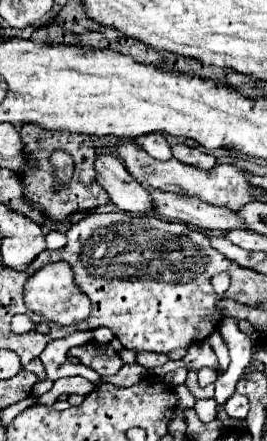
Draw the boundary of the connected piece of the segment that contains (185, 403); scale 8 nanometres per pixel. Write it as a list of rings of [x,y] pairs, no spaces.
[[[185,383],[173,387],[173,393],[175,393],[175,397],[177,397],[177,407],[179,407],[179,409],[191,409],[194,407],[196,399],[191,395]]]

